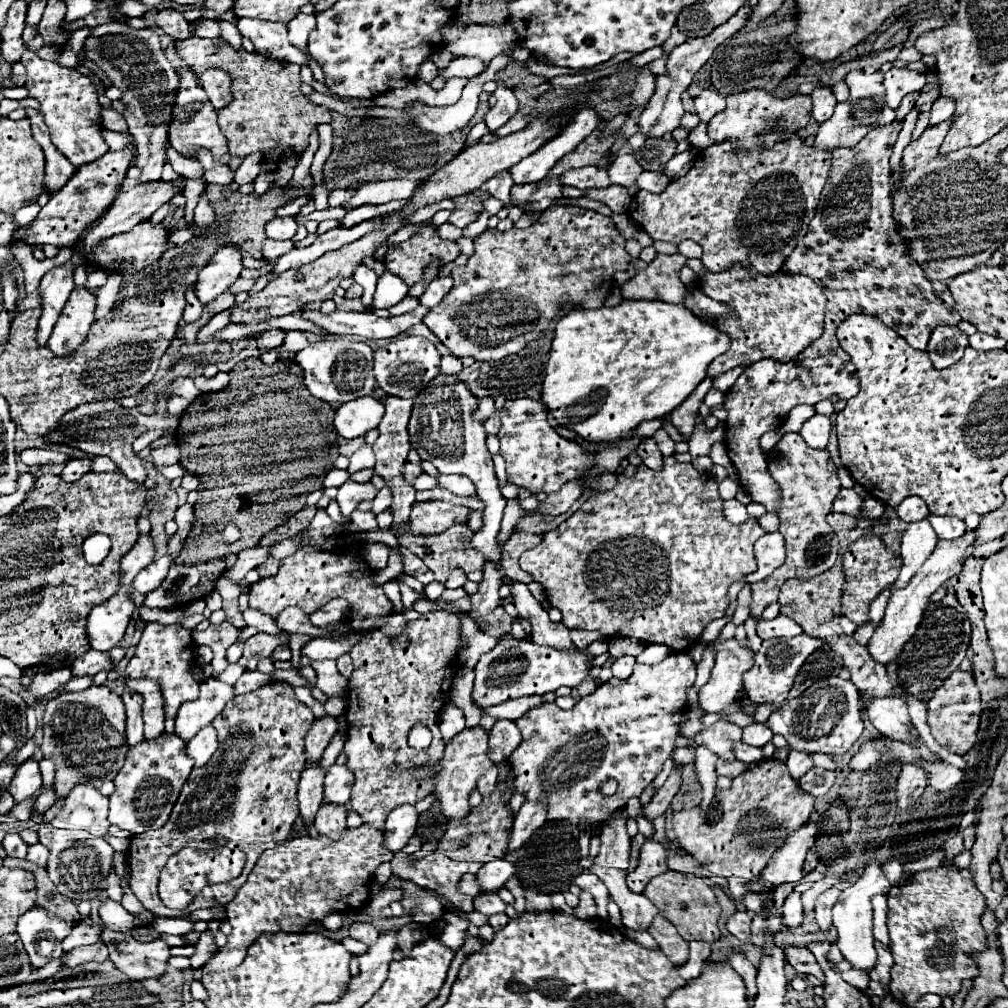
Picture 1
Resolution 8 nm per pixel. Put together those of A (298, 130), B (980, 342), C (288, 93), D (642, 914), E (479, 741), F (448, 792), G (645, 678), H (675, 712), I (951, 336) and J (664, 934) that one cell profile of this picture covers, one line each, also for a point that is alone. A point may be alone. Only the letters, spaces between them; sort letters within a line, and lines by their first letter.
A C
B
D
E F
G H
I
J

